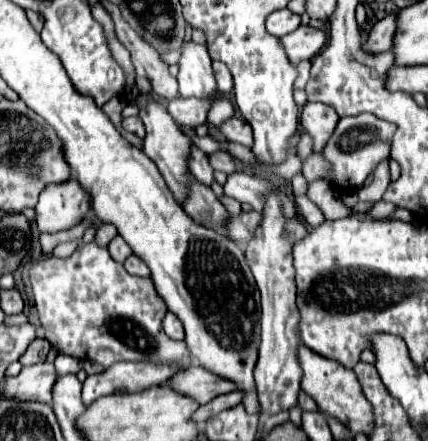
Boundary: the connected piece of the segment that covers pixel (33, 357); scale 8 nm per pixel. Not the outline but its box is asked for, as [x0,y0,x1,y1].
[20,339,50,367]

